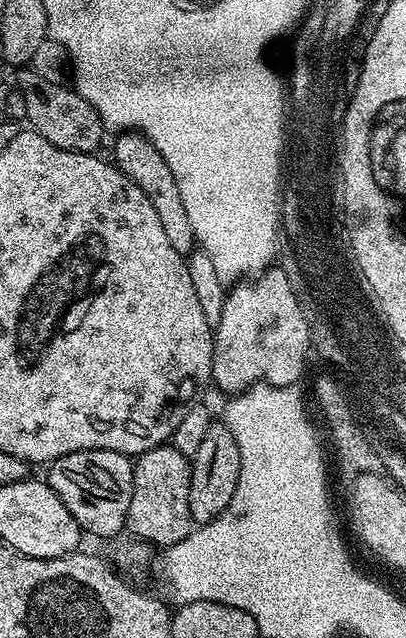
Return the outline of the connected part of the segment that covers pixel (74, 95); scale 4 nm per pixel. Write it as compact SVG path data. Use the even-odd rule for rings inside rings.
M28 69L16 71L17 82L21 85L21 102L25 105L25 118L28 125L43 140L55 144L61 150L70 150L80 154L97 154L100 151L101 137L107 133L107 127L101 117L83 100L83 96L72 85L51 84L34 76Z

